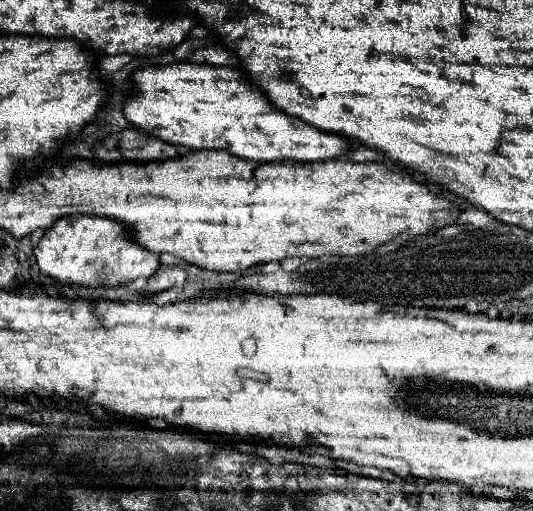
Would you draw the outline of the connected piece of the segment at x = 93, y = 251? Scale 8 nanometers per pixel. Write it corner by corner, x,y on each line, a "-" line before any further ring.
69,215
57,219
45,231
39,245
33,249
41,273
59,283
83,287
119,287
129,285
139,277
151,277
159,267
159,257
127,239
125,227
113,219
93,215

